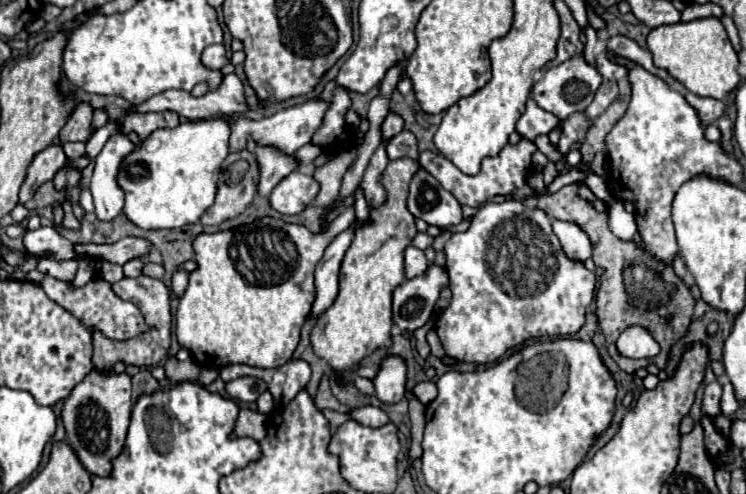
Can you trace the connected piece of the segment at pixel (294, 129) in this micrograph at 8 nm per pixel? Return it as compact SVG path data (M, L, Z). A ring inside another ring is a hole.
M305 100L301 104L289 106L287 110L281 110L273 116L267 116L259 122L253 120L229 120L231 122L231 150L243 150L247 136L251 136L257 144L275 146L285 154L297 152L301 146L311 142L311 136L319 130L319 124L323 124L323 116L327 112L327 100Z

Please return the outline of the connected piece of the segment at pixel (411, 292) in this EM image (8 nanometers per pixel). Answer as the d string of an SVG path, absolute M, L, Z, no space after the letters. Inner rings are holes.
M435 264L425 274L399 284L393 290L393 324L403 332L425 326L445 284L449 284L449 276L443 266Z

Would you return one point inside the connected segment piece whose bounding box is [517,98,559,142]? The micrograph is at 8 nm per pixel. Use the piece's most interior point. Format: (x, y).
(535, 121)

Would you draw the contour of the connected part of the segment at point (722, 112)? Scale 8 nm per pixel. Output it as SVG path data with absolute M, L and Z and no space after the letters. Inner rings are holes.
M681 88L681 92L683 92L685 100L695 108L695 112L697 112L697 116L705 128L711 126L713 122L717 122L719 118L727 116L727 110L729 110L727 102L715 100L715 98L701 98L701 96L697 96L689 90L683 90L683 88Z

